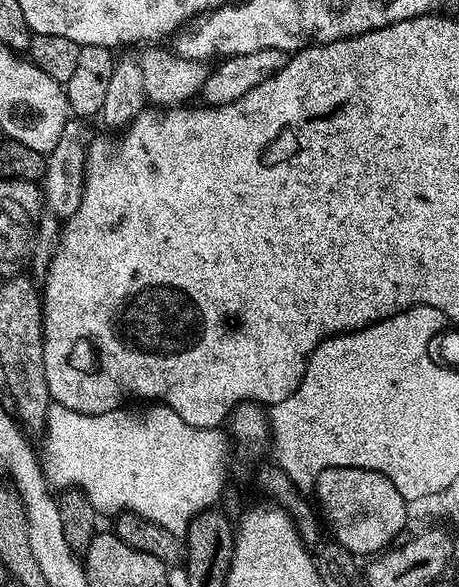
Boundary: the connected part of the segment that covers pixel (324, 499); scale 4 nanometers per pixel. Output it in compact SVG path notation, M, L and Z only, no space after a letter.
M331 467L313 479L319 513L332 522L333 539L352 555L372 556L387 549L406 526L407 503L394 484L377 471Z

